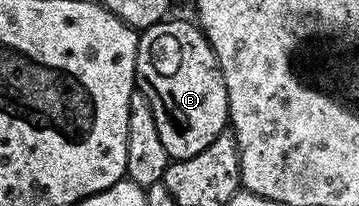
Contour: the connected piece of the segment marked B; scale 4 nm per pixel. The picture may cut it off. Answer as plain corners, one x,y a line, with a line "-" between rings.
165,18
139,33
136,86
150,102
162,146
172,160
202,154
229,127
228,95
212,45
195,23

